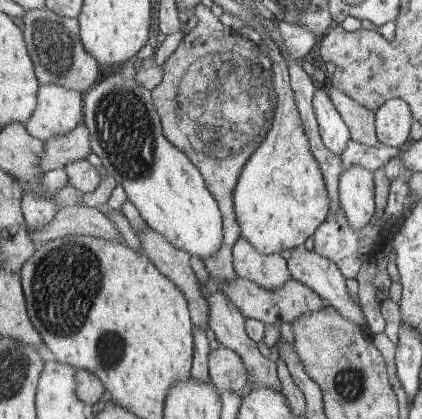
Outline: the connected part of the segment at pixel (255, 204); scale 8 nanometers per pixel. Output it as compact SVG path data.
M251 18L251 19L247 19L247 20L250 21L249 26L251 26L251 27L253 27L253 29L256 29L257 31L259 31L259 33L261 34L263 43L268 44L269 57L273 61L272 69L274 71L274 84L276 87L276 92L278 93L278 109L276 111L276 116L275 116L274 124L273 124L273 127L271 128L271 131L268 133L268 136L264 139L264 142L258 147L258 151L255 152L253 156L251 156L251 159L247 162L246 167L243 168L242 175L239 178L236 190L234 191L234 202L235 202L235 207L236 207L236 213L238 215L238 222L240 223L240 226L242 227L242 236L244 238L247 238L262 254L274 254L274 253L279 253L279 251L285 251L285 249L292 251L295 248L302 247L303 243L305 243L305 241L307 241L307 239L309 239L309 237L313 237L314 233L318 231L319 227L321 227L321 225L323 225L323 223L325 223L325 220L331 214L330 205L332 204L332 201L330 198L330 193L328 192L328 185L326 184L326 177L324 176L324 173L323 173L322 167L320 166L319 160L314 156L314 151L312 150L312 145L310 142L310 137L308 136L308 133L305 133L305 127L303 127L302 115L301 115L299 109L297 109L297 101L295 101L295 91L293 91L293 87L291 87L291 81L289 81L289 67L287 67L287 61L285 61L285 59L283 59L283 55L281 55L281 51L279 51L279 47L277 47L277 45L275 45L275 41L273 41L273 39L271 39L271 36L268 35L268 32L270 32L270 31L267 31L267 34L266 34L266 31L264 30L265 27L261 27L261 25L259 25L259 23L257 23L256 19Z

